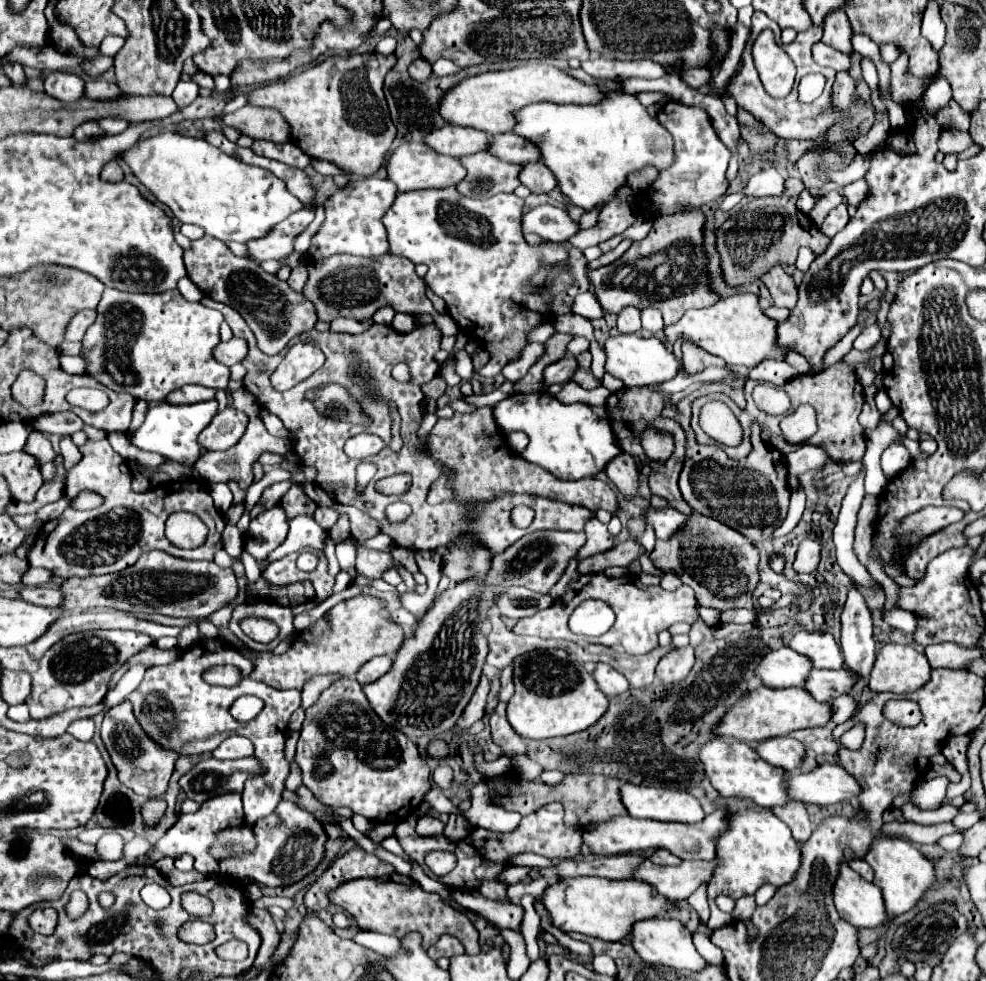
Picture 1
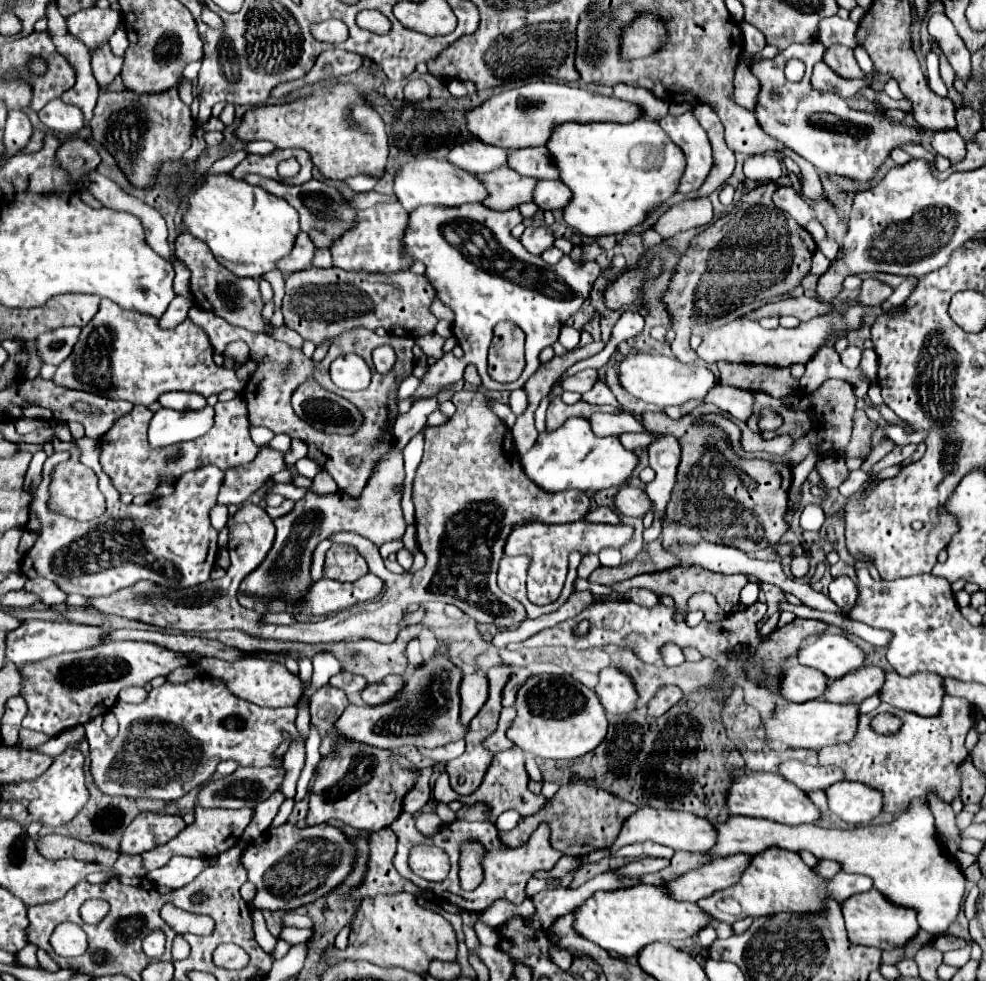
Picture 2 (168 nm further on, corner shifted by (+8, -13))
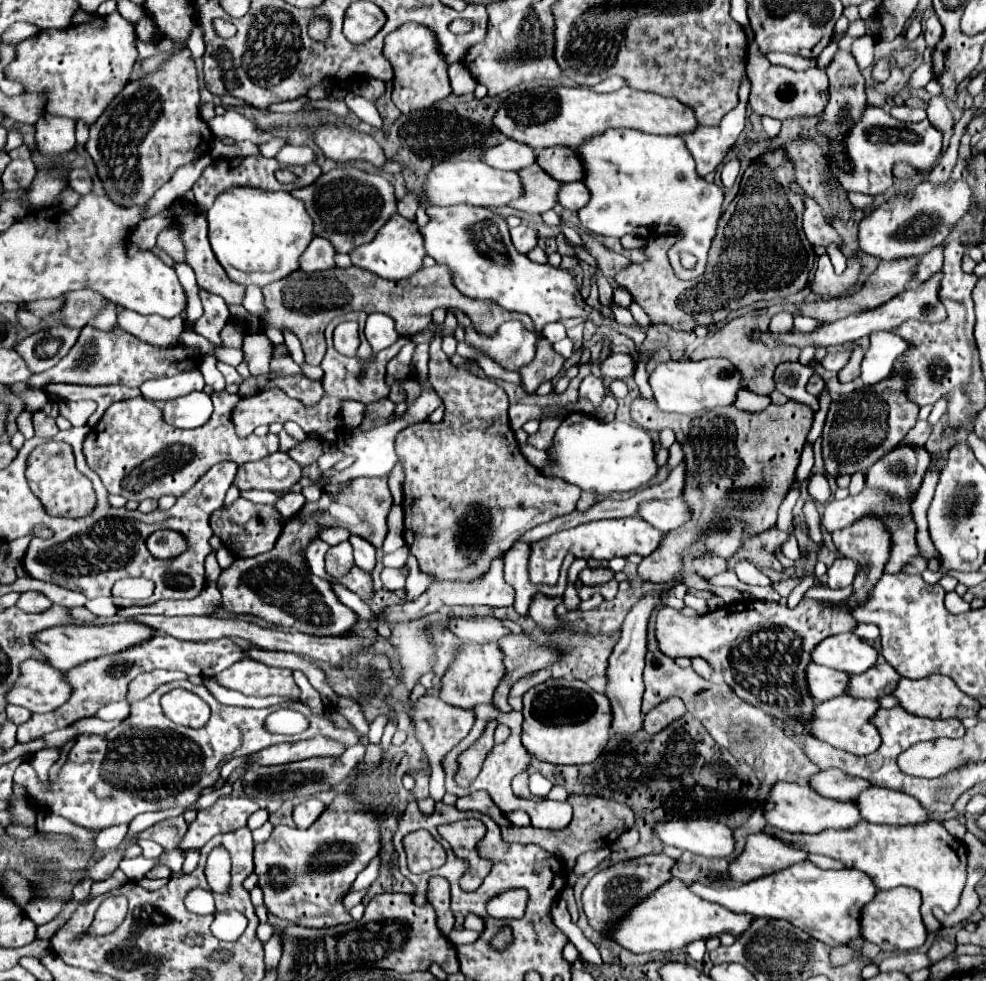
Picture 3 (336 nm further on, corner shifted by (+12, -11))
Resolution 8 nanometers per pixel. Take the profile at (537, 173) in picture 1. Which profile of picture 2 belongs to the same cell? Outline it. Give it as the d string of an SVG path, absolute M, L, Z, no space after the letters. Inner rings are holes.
M539 181L533 195L535 203L543 211L561 211L569 203L569 197L573 197L569 193L569 187L561 181Z

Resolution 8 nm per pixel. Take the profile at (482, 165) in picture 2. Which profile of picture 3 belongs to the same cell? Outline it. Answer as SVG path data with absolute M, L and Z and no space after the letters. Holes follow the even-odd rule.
M505 139L503 143L481 147L479 159L501 171L521 171L523 167L535 163L535 151L529 145L521 145L513 139Z

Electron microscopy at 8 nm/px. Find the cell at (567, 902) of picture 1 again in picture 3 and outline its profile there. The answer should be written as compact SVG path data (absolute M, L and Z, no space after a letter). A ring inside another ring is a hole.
M673 879L633 905L621 919L611 923L607 929L607 937L617 945L629 949L631 953L673 951L685 947L695 939L719 937L723 931L741 935L741 931L745 931L751 921L753 917L749 915L737 915L721 905L699 899L679 879Z

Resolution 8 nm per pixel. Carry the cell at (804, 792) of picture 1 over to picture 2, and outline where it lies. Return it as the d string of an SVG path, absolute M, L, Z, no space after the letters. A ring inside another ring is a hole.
M839 781L827 791L829 809L847 823L869 823L883 813L881 791L853 781Z

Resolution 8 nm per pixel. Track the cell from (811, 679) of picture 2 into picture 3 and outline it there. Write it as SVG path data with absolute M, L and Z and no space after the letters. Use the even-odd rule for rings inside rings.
M815 663L807 665L807 689L815 701L825 701L845 693L847 675L843 671L833 671Z

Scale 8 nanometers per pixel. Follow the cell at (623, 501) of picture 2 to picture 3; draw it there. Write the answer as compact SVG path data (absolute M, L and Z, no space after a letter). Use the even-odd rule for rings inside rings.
M651 499L637 507L637 515L659 531L671 531L689 521L689 509L683 499Z

